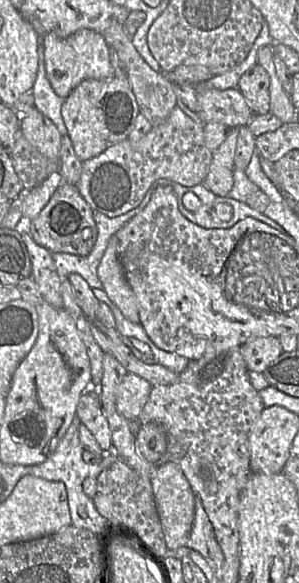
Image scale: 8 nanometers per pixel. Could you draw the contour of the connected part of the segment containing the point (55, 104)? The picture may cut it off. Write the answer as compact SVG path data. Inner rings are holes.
M38 35L38 70L31 91L34 96L34 108L55 124L61 136L67 135L67 129L61 115L64 99L54 92L46 76L42 35Z

